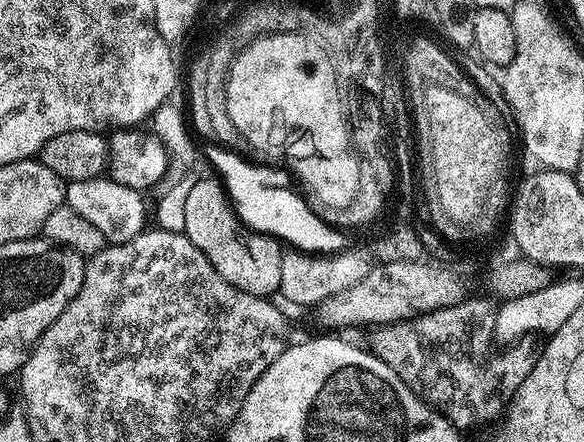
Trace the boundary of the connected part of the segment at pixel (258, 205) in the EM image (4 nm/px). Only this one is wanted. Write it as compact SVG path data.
M217 143L211 145L209 153L207 153L207 160L219 174L220 180L228 192L229 200L232 201L233 208L237 210L237 216L250 229L274 236L284 244L289 243L288 246L298 252L328 256L331 253L342 252L346 248L347 242L344 237L346 234L340 228L329 223L311 206L302 204L301 198L271 201L271 191L263 191L266 182L253 174L253 169L245 162L247 160L244 156Z

